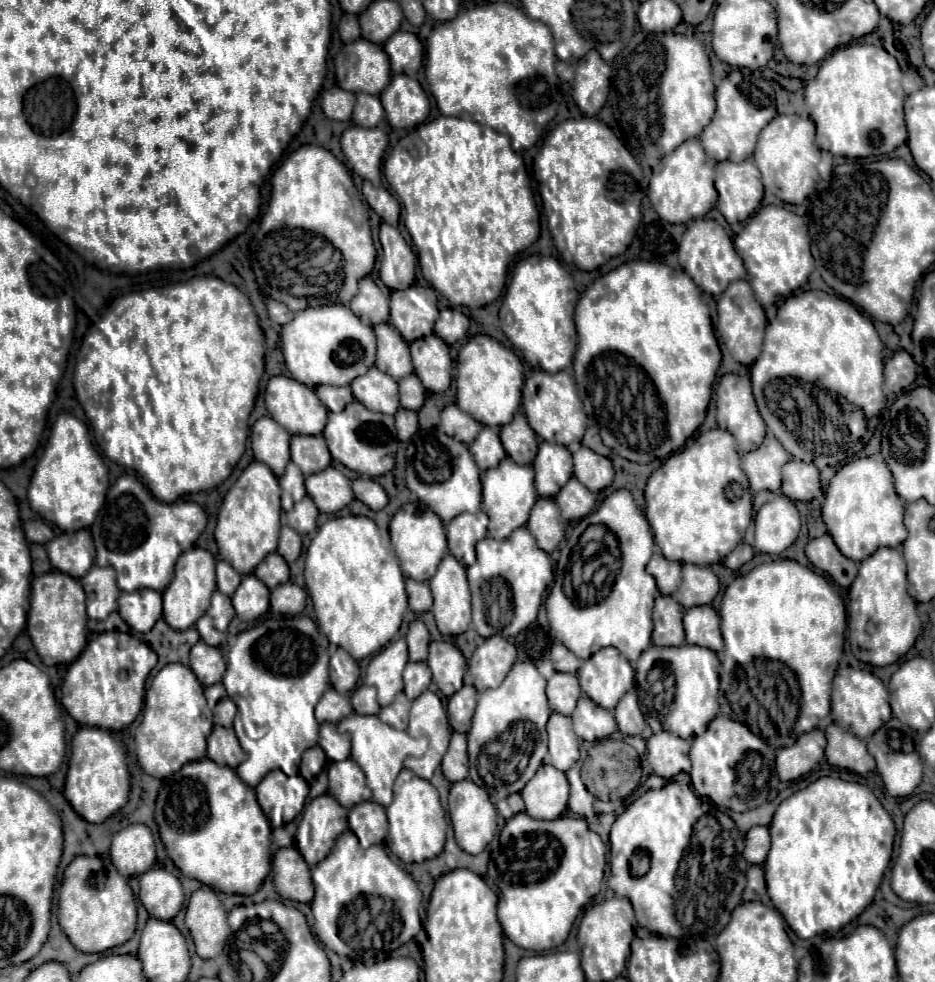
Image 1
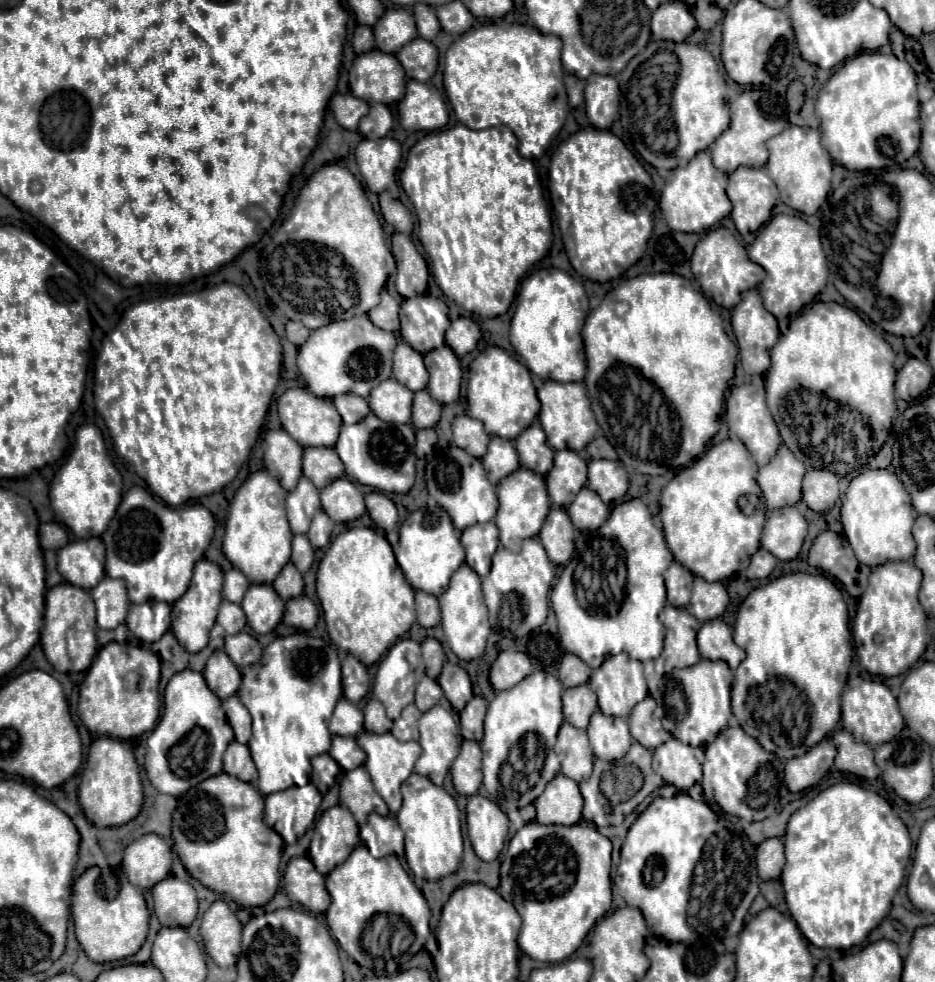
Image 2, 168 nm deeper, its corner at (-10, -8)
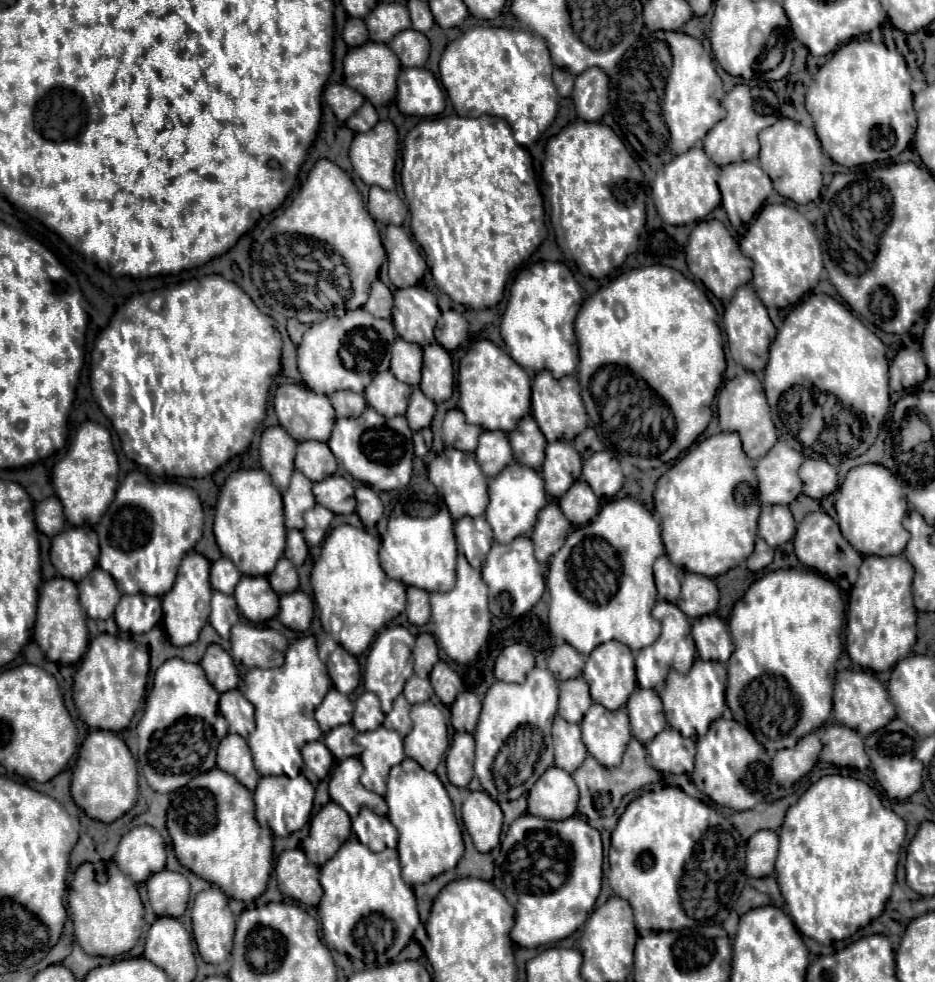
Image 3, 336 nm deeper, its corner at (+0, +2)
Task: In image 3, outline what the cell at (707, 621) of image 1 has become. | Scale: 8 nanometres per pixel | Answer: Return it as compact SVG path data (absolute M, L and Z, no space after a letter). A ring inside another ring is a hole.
M715 614L695 618L691 622L691 634L701 660L717 660L717 662L729 660L733 652L733 642L727 624L721 618L717 618Z

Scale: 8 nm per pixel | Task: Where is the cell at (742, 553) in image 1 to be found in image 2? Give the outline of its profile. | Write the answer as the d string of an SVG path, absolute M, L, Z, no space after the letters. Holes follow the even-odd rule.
M759 548L753 556L751 556L751 562L745 570L745 576L751 578L751 580L757 580L757 578L767 578L773 568L775 568L777 560L775 556L771 556L771 552L767 552L765 548Z

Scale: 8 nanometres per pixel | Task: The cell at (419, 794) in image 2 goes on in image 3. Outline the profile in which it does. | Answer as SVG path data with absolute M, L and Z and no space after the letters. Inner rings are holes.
M405 758L389 772L385 800L389 804L387 816L399 832L397 852L401 858L403 880L407 884L425 884L457 866L465 852L463 836L453 812L453 802L435 772L427 772L413 762L413 758Z

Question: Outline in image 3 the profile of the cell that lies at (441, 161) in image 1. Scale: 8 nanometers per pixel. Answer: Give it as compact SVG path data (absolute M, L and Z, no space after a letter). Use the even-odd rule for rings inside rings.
M445 116L421 120L403 142L401 182L411 208L411 232L425 250L433 280L453 302L473 310L493 308L505 292L509 278L537 250L545 230L543 198L533 182L531 156L513 138L503 118Z

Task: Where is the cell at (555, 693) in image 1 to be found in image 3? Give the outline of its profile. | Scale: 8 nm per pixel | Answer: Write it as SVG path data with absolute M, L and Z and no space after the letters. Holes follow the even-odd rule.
M573 678L559 684L559 716L567 722L581 722L591 702L589 686L583 678Z

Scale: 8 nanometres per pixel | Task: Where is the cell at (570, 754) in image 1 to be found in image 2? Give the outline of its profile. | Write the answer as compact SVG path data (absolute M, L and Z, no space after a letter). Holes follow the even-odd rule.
M563 722L557 736L557 752L561 754L561 772L567 778L583 782L587 776L591 776L593 752L589 748L585 730Z

